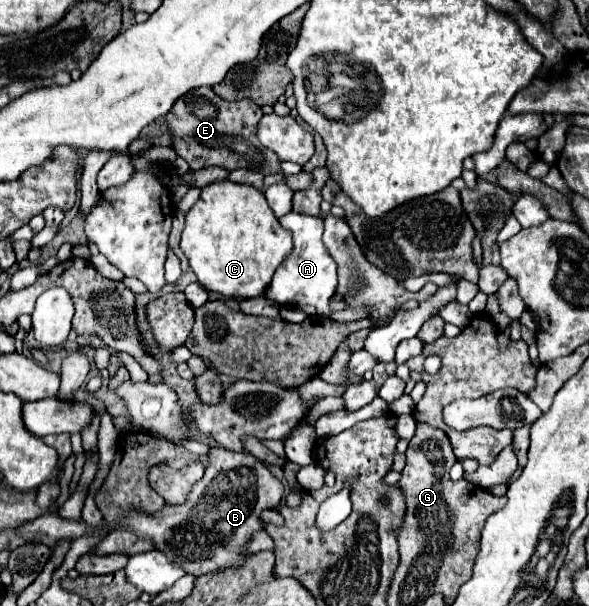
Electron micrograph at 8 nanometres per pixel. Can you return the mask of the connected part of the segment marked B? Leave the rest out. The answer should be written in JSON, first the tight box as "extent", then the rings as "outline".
{"extent":[122,448,284,576],"outline":[[[212,448],[208,458],[210,464],[206,466],[204,478],[194,484],[190,498],[182,506],[166,504],[158,514],[132,510],[122,524],[122,528],[138,536],[152,538],[160,552],[186,566],[186,572],[194,576],[240,564],[246,558],[244,546],[254,532],[264,528],[260,512],[264,508],[276,508],[284,496],[280,480],[272,478],[270,470],[252,454]]]}

